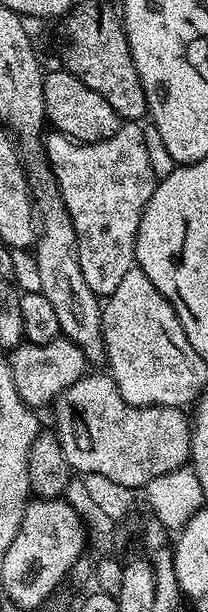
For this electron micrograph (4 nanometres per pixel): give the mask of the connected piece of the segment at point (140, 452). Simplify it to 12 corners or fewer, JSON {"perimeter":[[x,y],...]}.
{"perimeter":[[105,371],[52,405],[75,473],[142,490],[190,458],[191,417]]}

